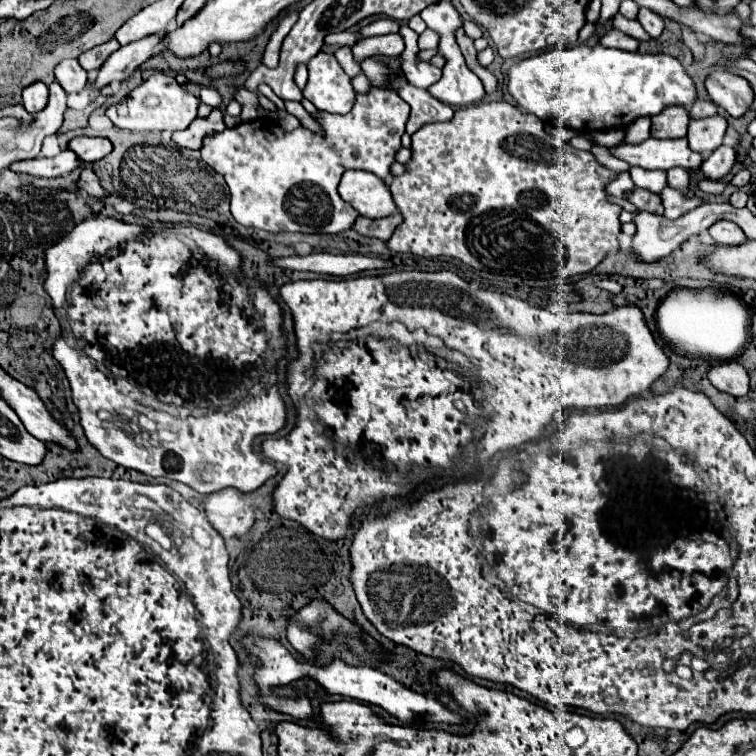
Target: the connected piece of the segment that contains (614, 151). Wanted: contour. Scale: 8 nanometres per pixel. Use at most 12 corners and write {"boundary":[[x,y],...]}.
{"boundary":[[645,139],[609,149],[629,167],[697,169],[687,139]]}

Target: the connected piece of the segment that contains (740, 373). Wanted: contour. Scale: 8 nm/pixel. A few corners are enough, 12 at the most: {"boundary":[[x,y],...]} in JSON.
{"boundary":[[737,361],[717,365],[709,381],[733,397],[749,391],[749,375]]}

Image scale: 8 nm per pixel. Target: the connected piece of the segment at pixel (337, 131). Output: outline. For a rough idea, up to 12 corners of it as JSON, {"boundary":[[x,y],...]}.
{"boundary":[[369,85],[349,113],[317,111],[339,165],[393,179],[409,105]]}

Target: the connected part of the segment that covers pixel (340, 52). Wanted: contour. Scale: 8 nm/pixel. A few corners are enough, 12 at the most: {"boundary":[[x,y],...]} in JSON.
{"boundary":[[349,47],[335,51],[339,65],[349,77],[361,71]]}

